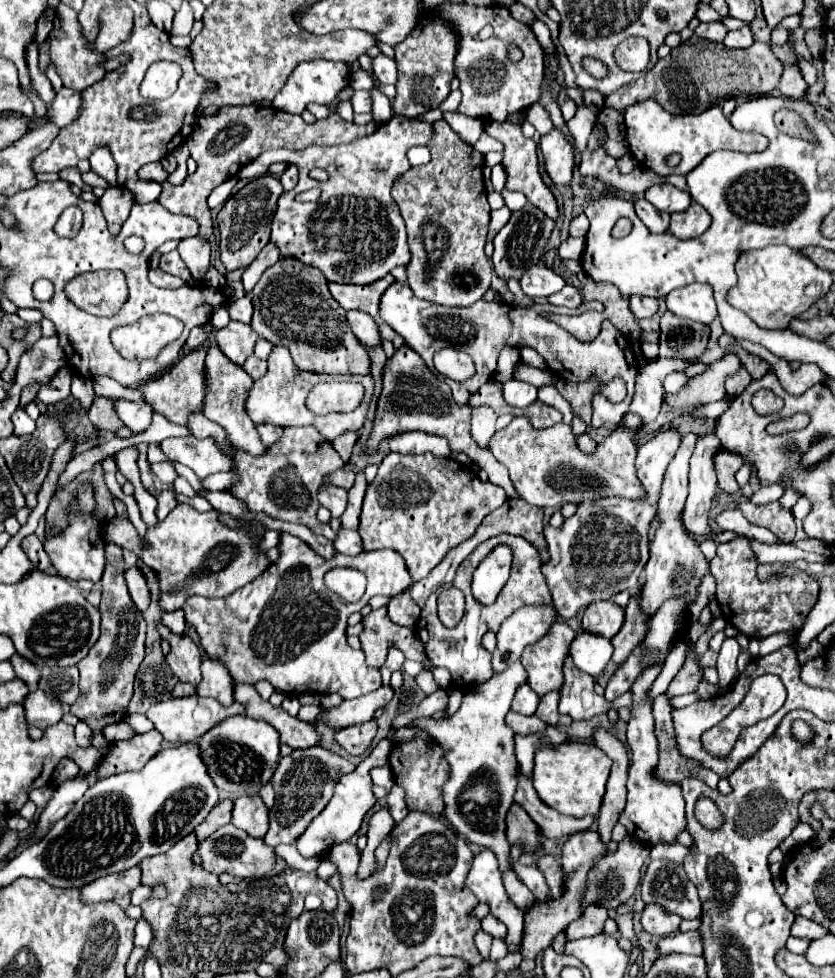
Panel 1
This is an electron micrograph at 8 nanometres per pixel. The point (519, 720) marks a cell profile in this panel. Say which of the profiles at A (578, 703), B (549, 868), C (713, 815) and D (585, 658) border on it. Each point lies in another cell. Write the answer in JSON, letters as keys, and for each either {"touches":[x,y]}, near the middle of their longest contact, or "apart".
{"A":"apart","B":"apart","C":"apart","D":"apart"}

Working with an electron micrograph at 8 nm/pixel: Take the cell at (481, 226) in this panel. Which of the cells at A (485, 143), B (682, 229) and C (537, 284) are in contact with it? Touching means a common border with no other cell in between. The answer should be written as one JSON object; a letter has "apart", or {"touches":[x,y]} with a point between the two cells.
{"A":{"touches":[478,150]},"B":"apart","C":"apart"}

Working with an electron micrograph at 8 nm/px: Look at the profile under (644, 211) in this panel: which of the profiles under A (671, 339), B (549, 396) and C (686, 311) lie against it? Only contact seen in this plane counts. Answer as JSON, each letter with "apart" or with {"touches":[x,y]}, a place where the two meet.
{"A":"apart","B":"apart","C":"apart"}

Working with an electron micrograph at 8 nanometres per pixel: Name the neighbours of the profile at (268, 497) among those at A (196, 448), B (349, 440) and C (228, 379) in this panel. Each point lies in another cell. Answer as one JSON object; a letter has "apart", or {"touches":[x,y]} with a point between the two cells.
{"A":{"touches":[226,455]},"B":{"touches":[337,452]},"C":{"touches":[230,438]}}

